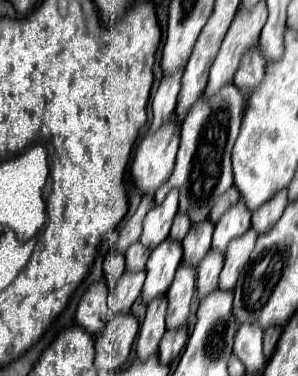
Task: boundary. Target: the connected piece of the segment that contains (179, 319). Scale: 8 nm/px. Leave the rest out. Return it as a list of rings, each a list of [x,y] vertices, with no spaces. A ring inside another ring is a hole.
[[[180,263],[176,269],[176,277],[166,293],[168,297],[168,315],[166,327],[176,329],[186,323],[190,311],[190,299],[194,295],[194,281],[196,281],[196,267]]]

